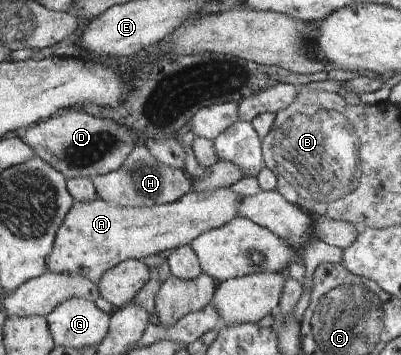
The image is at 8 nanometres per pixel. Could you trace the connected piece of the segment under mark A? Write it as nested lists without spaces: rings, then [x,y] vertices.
[[[229,186],[207,190],[207,192],[191,190],[175,202],[150,207],[120,207],[105,202],[105,199],[99,197],[89,202],[77,201],[69,210],[56,234],[55,245],[47,258],[48,270],[57,274],[82,274],[94,283],[98,283],[105,272],[124,260],[139,260],[159,254],[164,250],[173,250],[173,248],[189,245],[200,234],[228,225],[229,222],[240,216],[240,206],[243,201],[244,197],[231,190]]]

